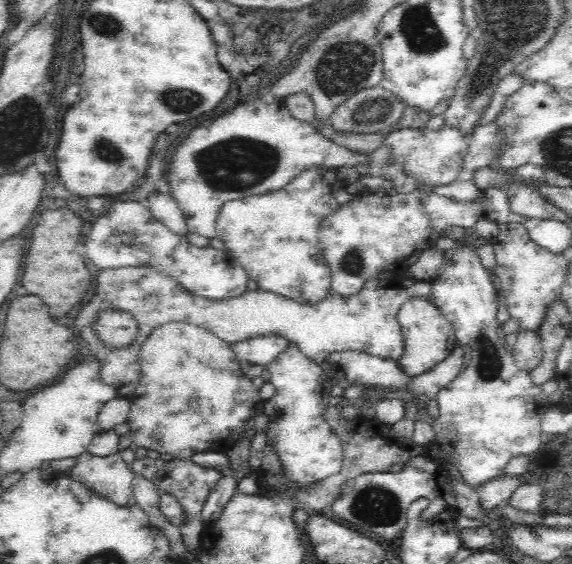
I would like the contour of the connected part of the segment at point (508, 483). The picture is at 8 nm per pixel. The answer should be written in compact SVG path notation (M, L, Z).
M502 473L473 487L473 491L479 496L482 509L489 511L499 502L506 502L510 495L524 483L522 480L522 475Z

